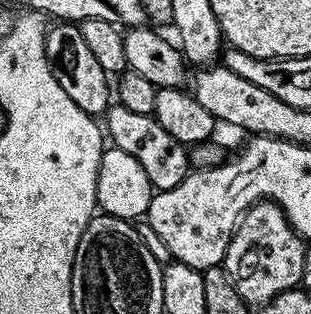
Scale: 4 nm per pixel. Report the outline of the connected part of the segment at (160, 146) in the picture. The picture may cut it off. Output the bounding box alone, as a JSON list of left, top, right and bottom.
[106,102,190,192]

